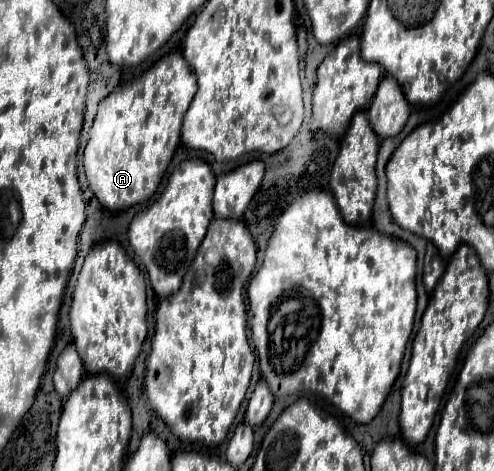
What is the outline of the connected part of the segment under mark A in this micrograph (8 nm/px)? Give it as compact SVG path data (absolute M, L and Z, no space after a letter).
M170 53L156 61L144 75L132 83L122 83L110 93L98 107L94 125L90 129L90 141L84 149L84 167L92 193L100 205L108 211L124 211L136 203L148 201L168 169L174 151L181 143L182 119L196 95L196 77L188 69L188 63L182 55Z

